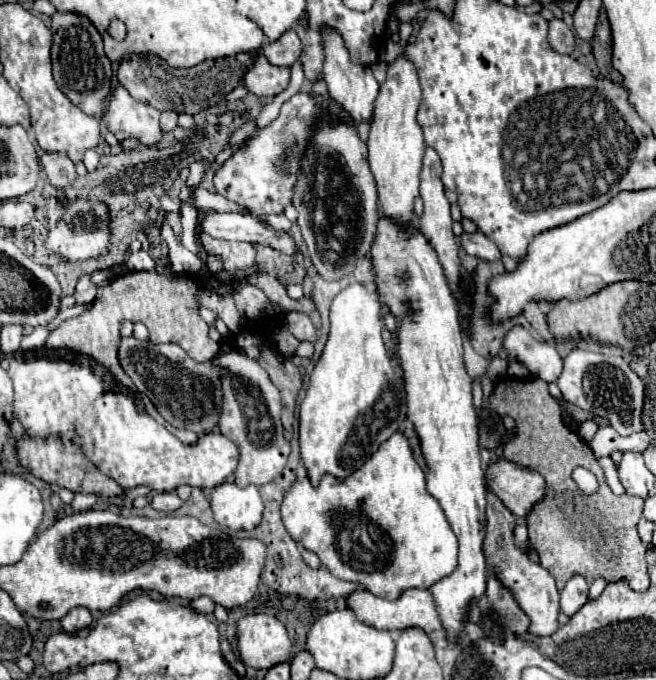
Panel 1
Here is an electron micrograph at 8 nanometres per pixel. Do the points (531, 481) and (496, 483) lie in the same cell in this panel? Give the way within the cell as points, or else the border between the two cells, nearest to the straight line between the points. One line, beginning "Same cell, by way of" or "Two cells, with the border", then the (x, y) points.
Same cell, by way of (513, 474)

